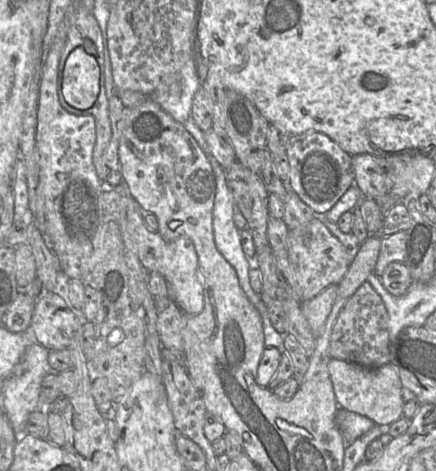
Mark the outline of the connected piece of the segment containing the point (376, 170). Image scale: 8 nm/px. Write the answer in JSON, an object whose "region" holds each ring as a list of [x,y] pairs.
{"region":[[[358,154],[352,156],[352,167],[354,171],[354,184],[361,190],[362,196],[376,199],[386,194],[386,174],[381,168],[381,156],[371,154]]]}

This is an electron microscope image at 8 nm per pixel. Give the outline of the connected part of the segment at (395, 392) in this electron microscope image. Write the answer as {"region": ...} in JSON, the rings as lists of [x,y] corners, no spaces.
{"region":[[[331,358],[328,371],[339,408],[365,416],[380,426],[390,425],[402,418],[405,404],[402,397],[402,384],[391,364],[379,368],[366,368]]]}

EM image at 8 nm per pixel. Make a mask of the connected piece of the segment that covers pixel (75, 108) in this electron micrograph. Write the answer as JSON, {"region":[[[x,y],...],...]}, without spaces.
{"region":[[[78,47],[71,51],[62,72],[59,71],[58,96],[61,106],[70,114],[79,114],[89,109],[99,94],[100,71],[95,58]]]}

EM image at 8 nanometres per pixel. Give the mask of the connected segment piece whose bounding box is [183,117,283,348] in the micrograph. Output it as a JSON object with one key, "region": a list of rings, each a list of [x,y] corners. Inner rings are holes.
{"region":[[[189,117],[184,123],[184,128],[188,133],[190,133],[193,138],[197,141],[202,151],[207,156],[212,169],[213,173],[216,178],[216,193],[214,198],[214,205],[213,205],[213,212],[212,212],[212,225],[213,225],[213,234],[214,234],[214,241],[215,245],[218,249],[218,251],[221,253],[221,255],[227,260],[227,262],[234,268],[236,271],[239,284],[244,291],[245,295],[247,296],[248,300],[251,302],[251,304],[258,310],[258,312],[261,315],[262,323],[263,323],[263,332],[264,332],[264,343],[266,348],[268,347],[276,347],[276,348],[282,348],[283,345],[283,335],[278,333],[274,327],[271,325],[268,312],[267,312],[267,306],[263,303],[261,300],[261,297],[259,294],[255,293],[253,289],[251,288],[250,280],[249,280],[249,271],[252,266],[254,266],[253,260],[248,259],[248,257],[245,255],[242,245],[241,245],[241,237],[240,237],[240,231],[234,224],[233,221],[233,214],[234,210],[236,208],[234,198],[232,193],[230,192],[227,183],[226,178],[224,174],[224,169],[219,165],[219,163],[214,159],[214,157],[210,154],[206,140],[204,138],[204,132],[197,126],[195,121]]]}

